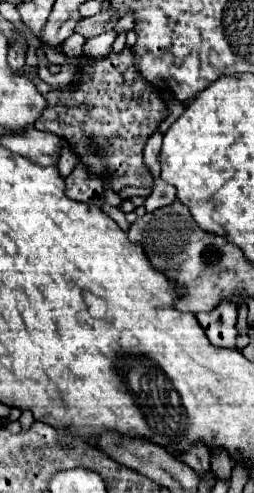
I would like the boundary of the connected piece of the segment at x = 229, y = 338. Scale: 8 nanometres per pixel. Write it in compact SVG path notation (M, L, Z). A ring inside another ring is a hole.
M221 302L209 312L195 314L203 326L207 338L217 346L235 346L237 338L237 306L233 302Z

